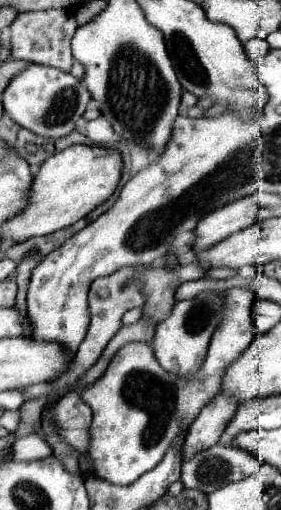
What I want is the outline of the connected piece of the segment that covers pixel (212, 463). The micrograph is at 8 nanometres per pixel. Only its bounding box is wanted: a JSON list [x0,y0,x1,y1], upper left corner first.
[181,444,259,488]

